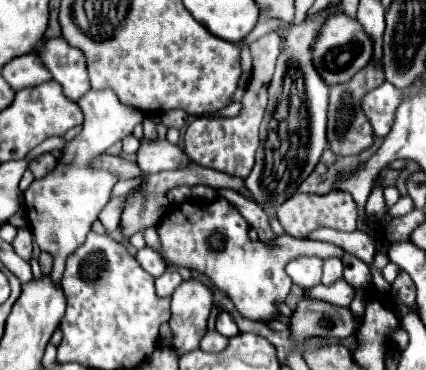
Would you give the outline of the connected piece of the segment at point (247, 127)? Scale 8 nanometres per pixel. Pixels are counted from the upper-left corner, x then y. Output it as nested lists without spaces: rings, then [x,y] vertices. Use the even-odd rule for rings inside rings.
[[[265,34],[257,42],[249,46],[253,56],[253,72],[247,82],[245,94],[241,98],[241,112],[233,118],[195,118],[183,136],[183,148],[189,158],[193,158],[199,166],[213,168],[237,178],[247,178],[255,164],[255,150],[259,146],[259,124],[263,120],[267,108],[267,88],[275,70],[275,60],[279,56],[279,36]]]

